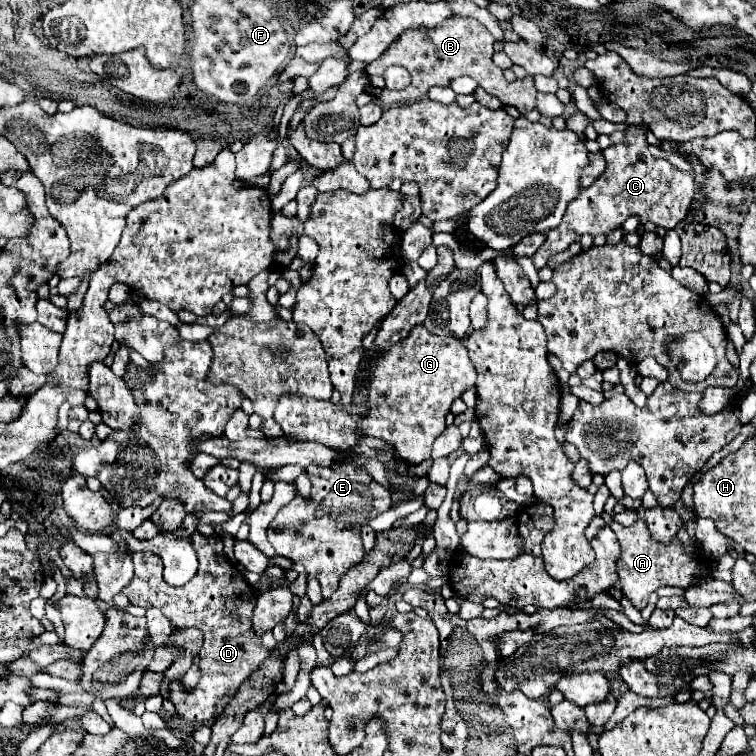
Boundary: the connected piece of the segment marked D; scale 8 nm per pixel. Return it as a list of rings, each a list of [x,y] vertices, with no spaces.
[[[200,532],[190,536],[190,542],[198,554],[198,572],[196,576],[180,588],[166,584],[163,578],[162,558],[154,552],[134,552],[136,574],[132,582],[122,590],[134,606],[158,608],[172,624],[174,630],[198,628],[204,632],[204,650],[200,652],[200,682],[194,690],[184,690],[180,680],[172,680],[168,694],[176,712],[190,722],[208,722],[214,716],[214,704],[220,696],[228,698],[228,692],[236,692],[242,682],[250,678],[252,672],[260,668],[260,662],[266,658],[260,636],[252,628],[252,612],[258,602],[258,592],[244,580],[238,570],[222,570],[226,566],[226,556],[222,540],[212,544]]]

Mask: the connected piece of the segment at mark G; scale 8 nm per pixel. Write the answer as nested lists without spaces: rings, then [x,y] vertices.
[[[420,336],[416,340],[404,338],[398,344],[392,344],[384,350],[374,352],[368,360],[364,360],[360,368],[362,384],[356,386],[352,396],[352,406],[364,408],[364,416],[358,416],[358,428],[372,438],[384,440],[396,458],[408,464],[420,464],[430,458],[432,442],[446,430],[446,414],[450,412],[450,404],[476,382],[476,370],[468,358],[468,350],[460,338],[450,336]]]

